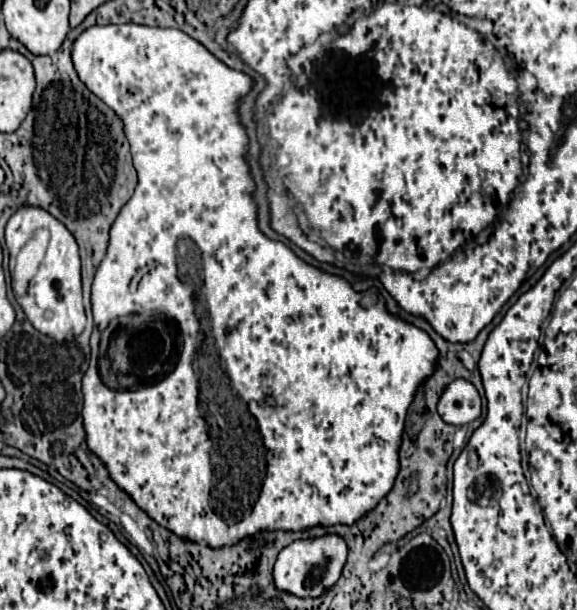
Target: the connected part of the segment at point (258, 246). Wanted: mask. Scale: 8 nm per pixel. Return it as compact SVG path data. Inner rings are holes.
M135 23L93 25L85 29L73 41L71 59L79 79L87 85L87 89L123 119L125 133L131 143L133 165L139 173L135 195L127 201L127 205L121 209L119 217L111 227L107 257L97 269L91 291L95 328L91 335L91 363L83 377L83 423L87 431L89 449L105 463L111 479L123 491L127 491L151 519L189 541L205 539L211 547L225 547L243 539L245 535L253 535L263 529L301 531L313 525L355 523L365 511L373 509L395 483L399 471L397 451L401 443L407 407L413 401L417 385L435 369L435 343L425 331L387 313L383 305L361 307L363 295L355 293L345 279L327 275L315 267L305 265L287 245L267 239L257 229L255 201L251 197L253 181L249 177L249 167L243 159L247 149L247 135L245 129L239 125L237 117L237 99L251 89L251 77L233 71L221 61L217 61L201 43L197 43L179 29L161 29ZM191 307L207 307L207 325L199 325L199 319L195 317ZM131 311L167 311L167 315L171 315L171 319L177 319L179 323L183 349L179 355L179 363L161 365L161 379L169 375L167 381L147 383L139 389L111 391L109 387L103 387L103 381L99 379L99 371L95 367L95 351L99 349L99 335L103 333L103 327L107 327L107 323L115 317L131 315Z

